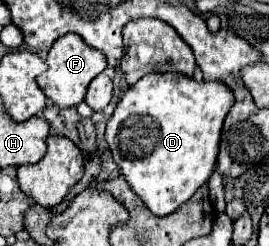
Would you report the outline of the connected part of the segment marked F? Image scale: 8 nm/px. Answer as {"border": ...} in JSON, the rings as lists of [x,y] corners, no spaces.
{"border":[[[66,33],[60,39],[54,41],[52,49],[48,51],[46,57],[48,69],[36,77],[40,89],[44,91],[44,95],[58,107],[66,109],[66,107],[76,107],[78,103],[84,101],[86,95],[86,87],[88,83],[100,75],[106,69],[106,57],[102,51],[90,47],[84,43],[84,39],[76,33]]]}

